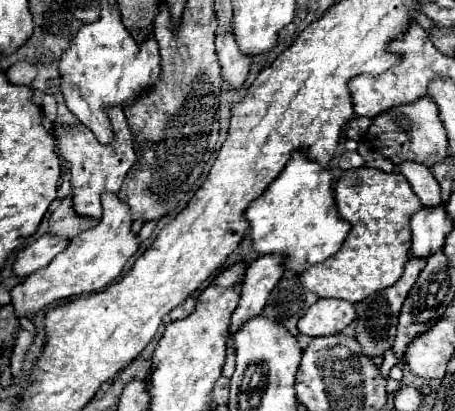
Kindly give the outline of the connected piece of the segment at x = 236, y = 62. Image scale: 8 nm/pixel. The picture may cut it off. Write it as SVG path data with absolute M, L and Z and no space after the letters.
M231 25L217 29L215 47L217 47L217 57L219 57L221 65L223 65L223 79L231 87L239 89L243 85L243 81L247 79L247 73L249 73L249 67L253 63L253 57L247 57L239 49L231 29L233 29Z

